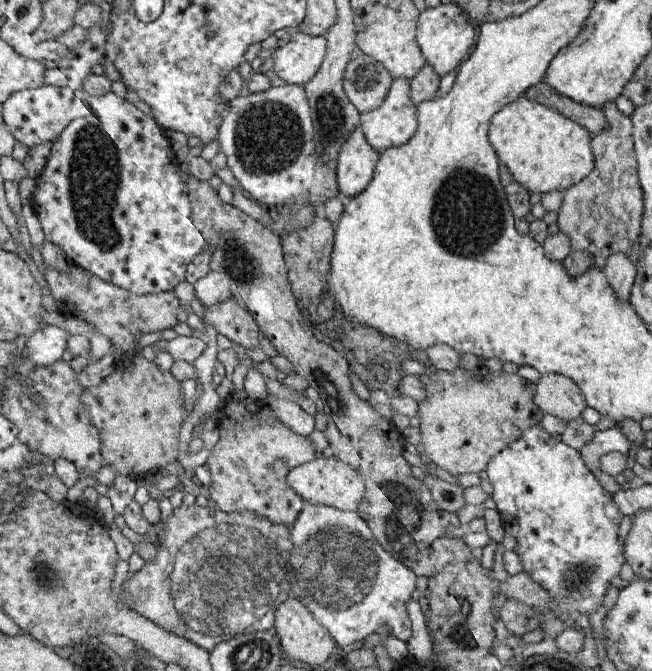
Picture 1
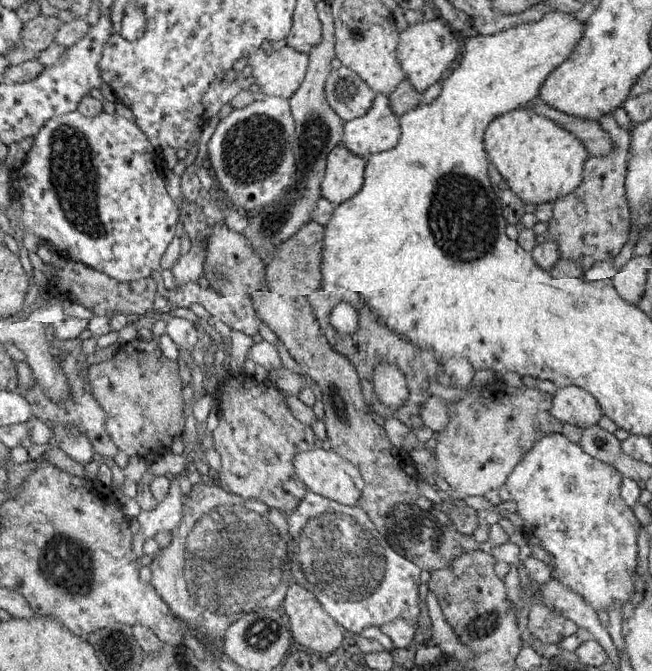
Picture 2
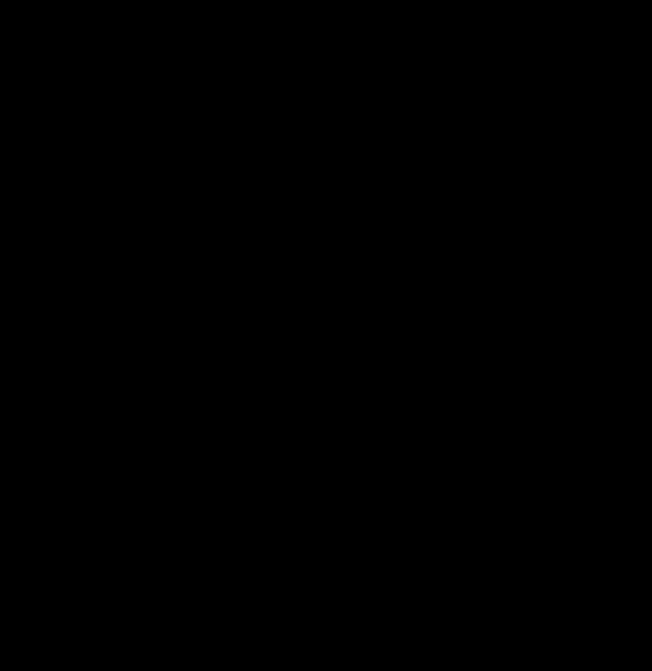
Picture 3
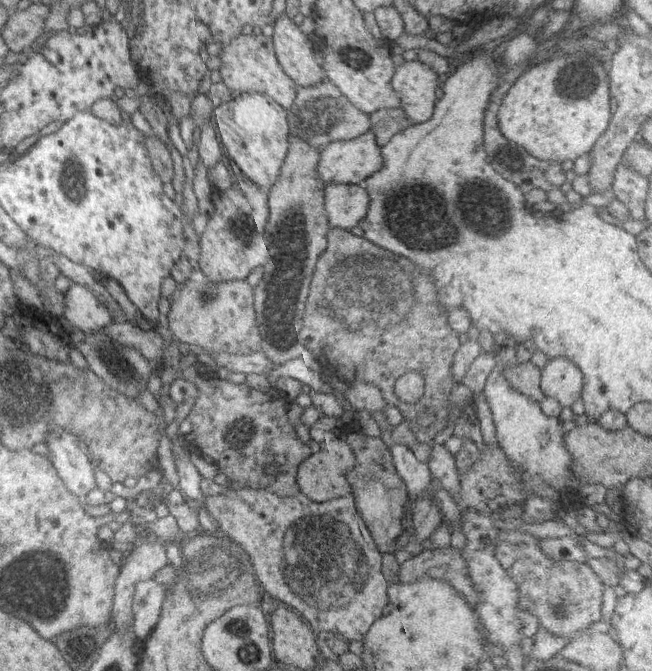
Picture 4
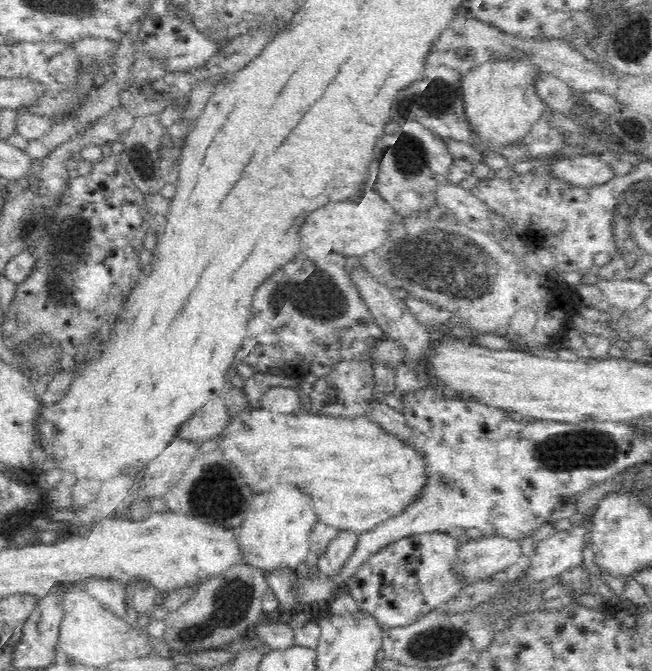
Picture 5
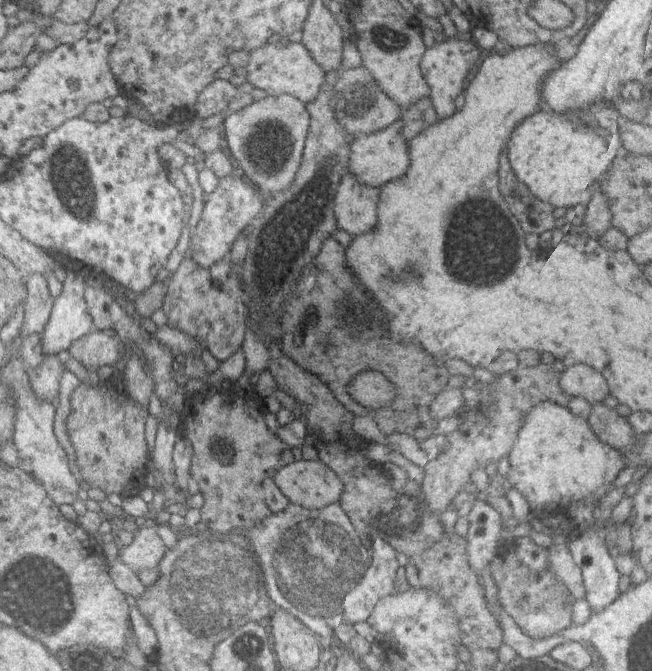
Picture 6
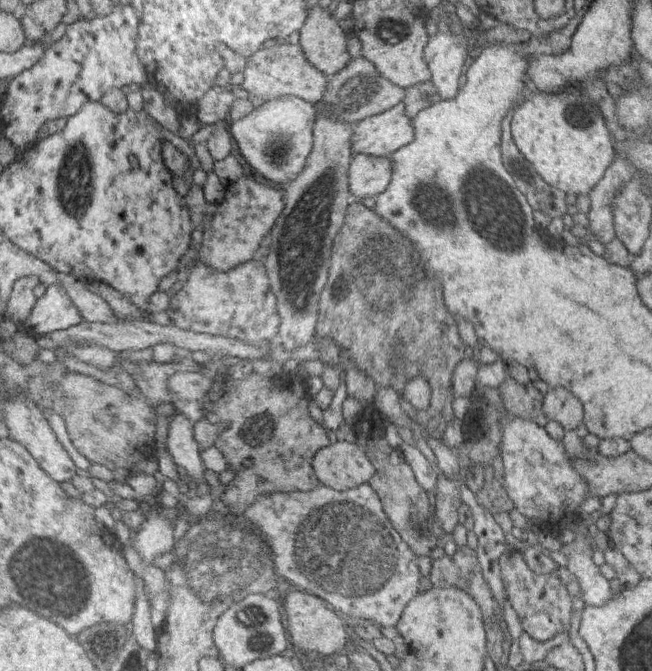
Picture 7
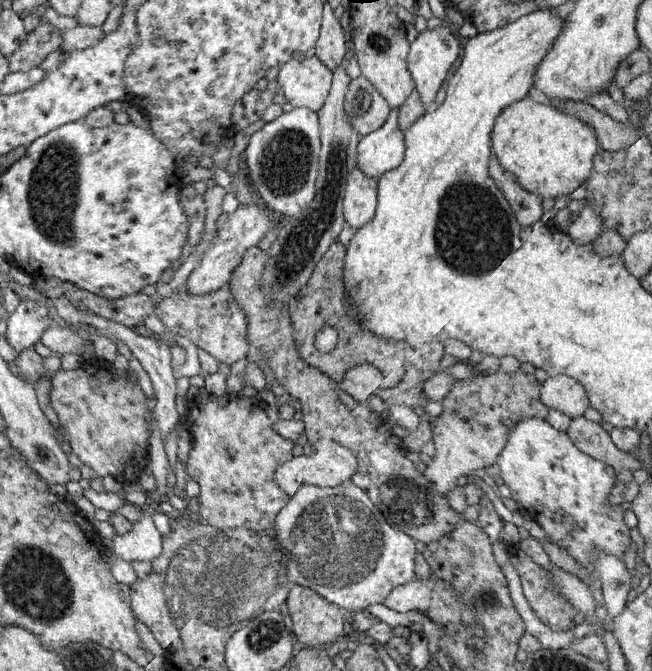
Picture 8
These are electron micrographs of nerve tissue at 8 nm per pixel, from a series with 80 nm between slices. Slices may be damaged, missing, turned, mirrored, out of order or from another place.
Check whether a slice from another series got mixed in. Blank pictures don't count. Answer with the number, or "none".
5

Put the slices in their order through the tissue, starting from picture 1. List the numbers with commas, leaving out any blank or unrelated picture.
1, 2, 8, 6, 7, 4

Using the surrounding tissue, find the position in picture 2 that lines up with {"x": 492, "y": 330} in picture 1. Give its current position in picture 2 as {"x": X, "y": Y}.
{"x": 508, "y": 342}

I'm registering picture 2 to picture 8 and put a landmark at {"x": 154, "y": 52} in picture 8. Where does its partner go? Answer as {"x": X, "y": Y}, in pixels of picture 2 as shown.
{"x": 127, "y": 42}

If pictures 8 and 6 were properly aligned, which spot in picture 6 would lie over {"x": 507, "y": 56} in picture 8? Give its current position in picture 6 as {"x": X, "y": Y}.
{"x": 525, "y": 75}

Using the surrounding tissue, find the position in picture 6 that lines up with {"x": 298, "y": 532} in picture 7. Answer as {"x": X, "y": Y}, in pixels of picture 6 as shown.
{"x": 276, "y": 552}

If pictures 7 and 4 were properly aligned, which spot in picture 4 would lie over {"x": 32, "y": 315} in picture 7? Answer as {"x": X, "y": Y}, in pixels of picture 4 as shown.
{"x": 60, "y": 314}

